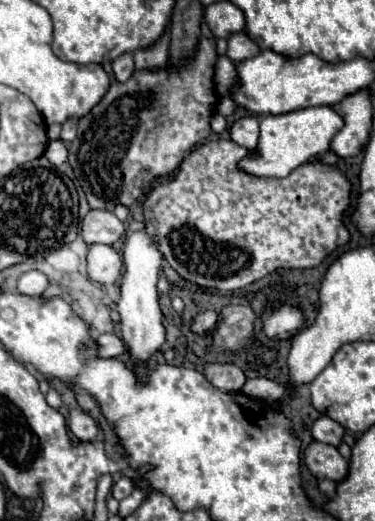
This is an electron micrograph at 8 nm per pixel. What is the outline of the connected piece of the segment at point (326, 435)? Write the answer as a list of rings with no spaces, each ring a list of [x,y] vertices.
[[[318,417],[314,423],[312,423],[312,429],[310,429],[312,437],[320,443],[328,443],[328,445],[338,445],[342,441],[342,435],[344,435],[344,429],[340,423],[332,421],[330,417]]]

